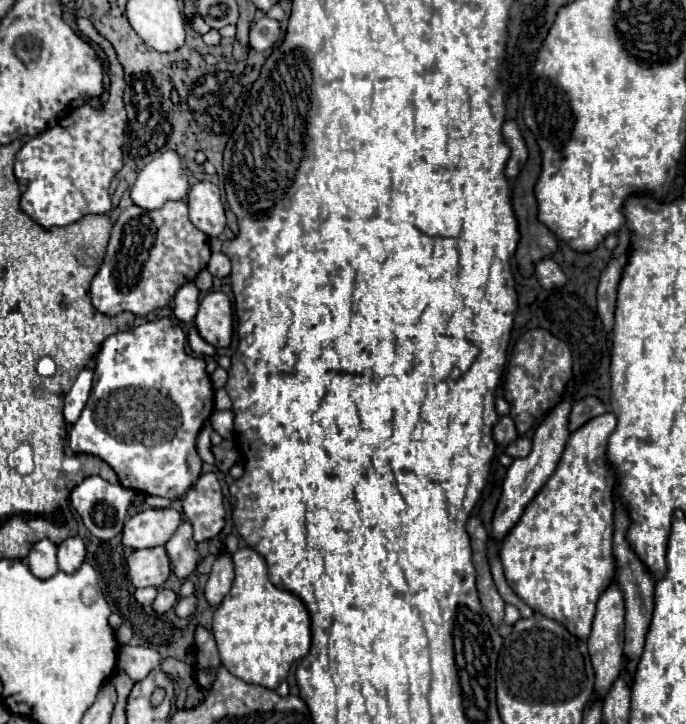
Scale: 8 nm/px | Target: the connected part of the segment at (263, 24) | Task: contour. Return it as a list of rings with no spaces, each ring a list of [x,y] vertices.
[[[260,17],[258,21],[252,23],[252,33],[250,33],[250,41],[252,41],[252,49],[256,51],[266,51],[270,49],[274,43],[280,41],[280,23],[276,19],[270,17]]]

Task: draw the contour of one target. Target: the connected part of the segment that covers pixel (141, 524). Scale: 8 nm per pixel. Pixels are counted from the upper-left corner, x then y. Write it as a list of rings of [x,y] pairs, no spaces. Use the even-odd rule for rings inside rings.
[[[144,509],[124,525],[124,545],[132,549],[166,545],[182,517],[176,509]]]

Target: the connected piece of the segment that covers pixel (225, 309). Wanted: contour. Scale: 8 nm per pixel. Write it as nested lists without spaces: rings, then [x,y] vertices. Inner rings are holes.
[[[210,291],[202,299],[196,319],[194,319],[200,335],[218,347],[228,347],[232,341],[232,303],[230,299],[220,291]]]

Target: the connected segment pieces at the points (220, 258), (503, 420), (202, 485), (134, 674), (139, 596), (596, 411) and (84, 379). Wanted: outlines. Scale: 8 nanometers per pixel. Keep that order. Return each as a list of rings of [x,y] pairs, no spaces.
[[[212,253],[212,259],[206,267],[214,277],[226,277],[230,275],[230,259],[224,253]]]
[[[506,415],[506,417],[500,417],[500,421],[498,421],[498,425],[494,427],[494,441],[498,443],[498,445],[508,445],[508,443],[512,443],[514,439],[518,437],[518,433],[516,433],[516,427],[514,427],[514,421]]]
[[[206,473],[202,475],[184,495],[184,513],[190,519],[192,527],[194,527],[194,539],[196,541],[206,541],[216,537],[222,527],[224,527],[224,505],[222,505],[222,491],[220,491],[220,483],[216,479],[214,473]]]
[[[124,645],[118,653],[118,669],[122,669],[134,681],[144,679],[150,671],[158,669],[160,663],[162,663],[160,653],[148,647]]]
[[[146,587],[146,589],[138,589],[136,593],[134,593],[134,597],[136,597],[136,601],[140,603],[140,605],[150,605],[152,601],[154,601],[154,597],[156,597],[156,589],[154,587]]]
[[[586,397],[586,399],[578,401],[578,403],[574,403],[574,405],[572,405],[572,411],[570,411],[570,415],[568,415],[568,431],[570,431],[570,433],[576,431],[576,429],[582,427],[586,421],[590,421],[590,419],[602,415],[604,411],[606,411],[604,405],[602,405],[600,399],[596,399],[596,397]]]
[[[82,369],[72,389],[64,395],[64,419],[68,423],[76,423],[76,419],[80,417],[92,389],[92,377],[94,377],[94,369]]]

